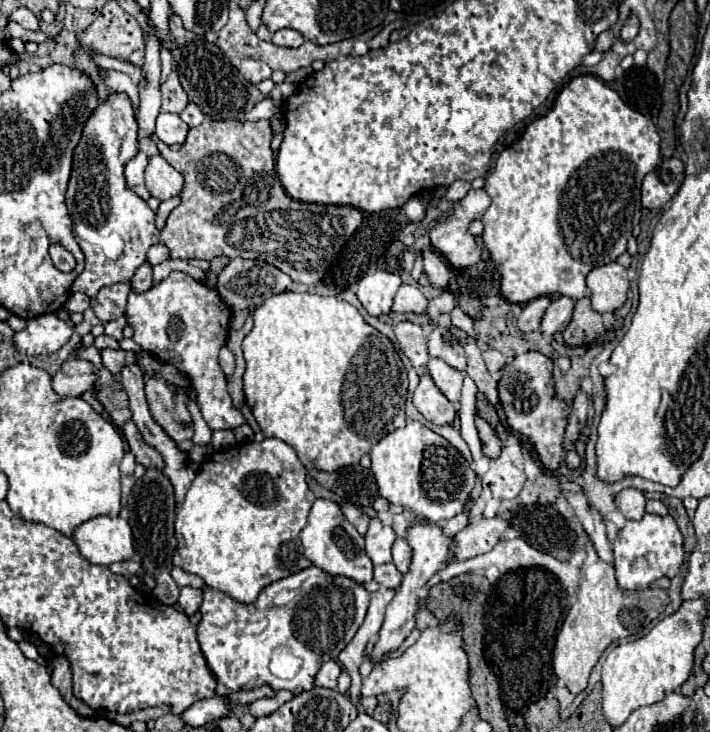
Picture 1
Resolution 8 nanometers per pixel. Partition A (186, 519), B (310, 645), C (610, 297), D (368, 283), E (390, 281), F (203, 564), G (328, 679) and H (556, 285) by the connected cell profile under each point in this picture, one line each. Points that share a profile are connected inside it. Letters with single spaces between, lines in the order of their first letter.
A F
B
C
D E
G
H

